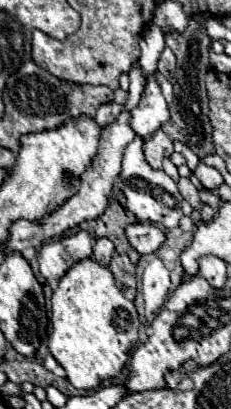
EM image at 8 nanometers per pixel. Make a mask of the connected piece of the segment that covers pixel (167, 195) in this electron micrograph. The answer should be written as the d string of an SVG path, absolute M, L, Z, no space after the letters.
M135 135L135 139L127 145L125 155L123 155L123 169L121 169L119 181L121 181L121 191L127 199L127 209L141 221L163 223L169 229L179 227L179 221L183 217L183 211L181 211L183 197L177 189L177 183L169 175L165 175L165 171L151 169L151 165L145 161L143 143L145 139Z

